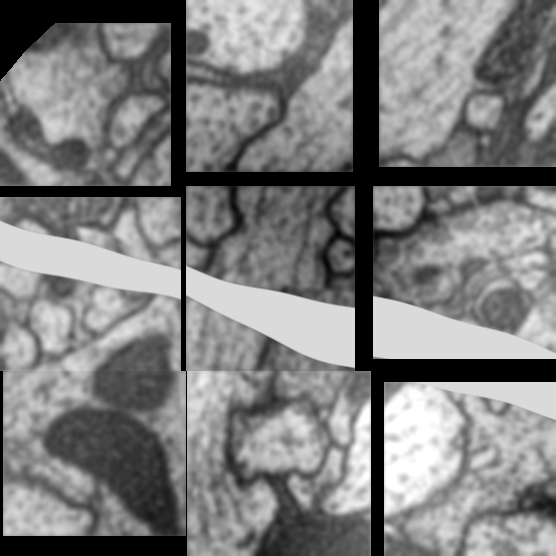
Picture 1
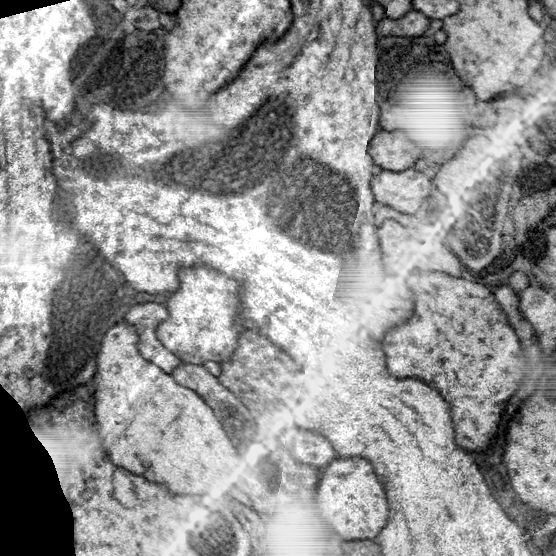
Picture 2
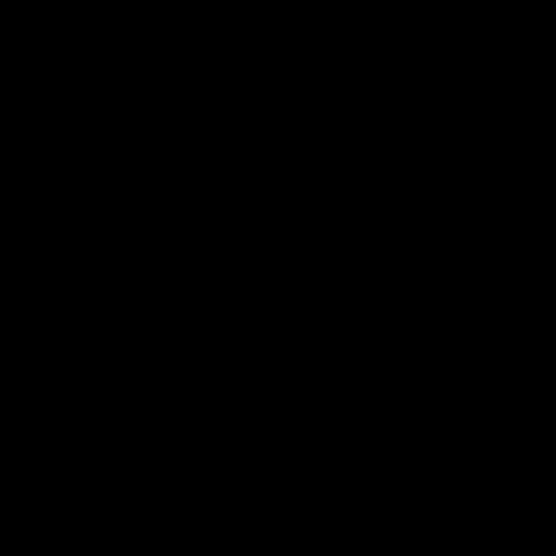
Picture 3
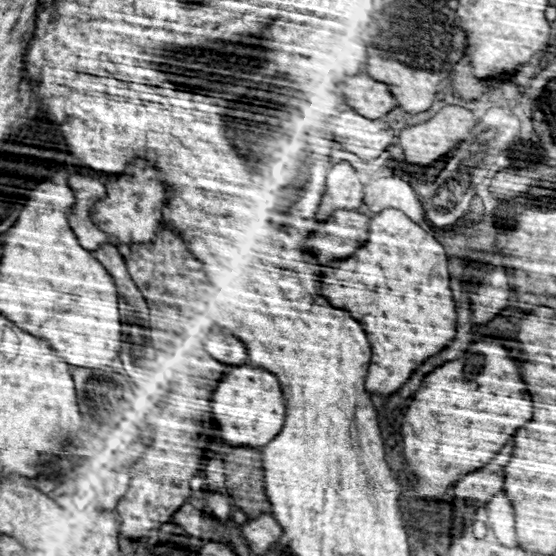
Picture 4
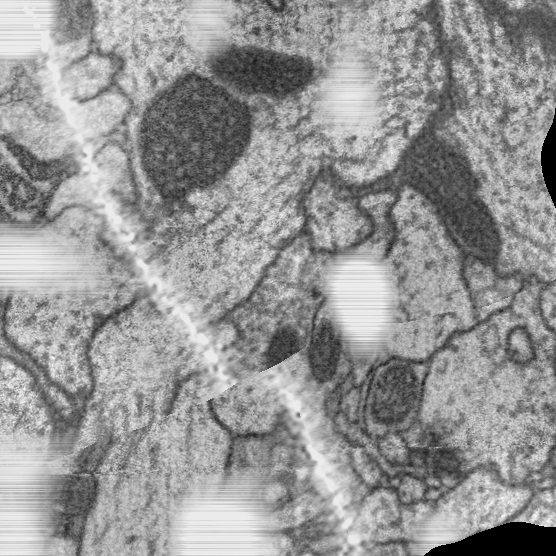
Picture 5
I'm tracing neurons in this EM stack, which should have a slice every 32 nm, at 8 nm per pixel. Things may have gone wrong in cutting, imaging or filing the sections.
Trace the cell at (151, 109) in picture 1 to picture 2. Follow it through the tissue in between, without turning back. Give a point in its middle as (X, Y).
(545, 316)

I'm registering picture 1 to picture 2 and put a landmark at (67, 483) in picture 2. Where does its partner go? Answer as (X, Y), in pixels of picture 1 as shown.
(500, 506)

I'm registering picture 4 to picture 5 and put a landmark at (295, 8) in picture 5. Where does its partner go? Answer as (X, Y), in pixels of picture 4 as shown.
(179, 0)

